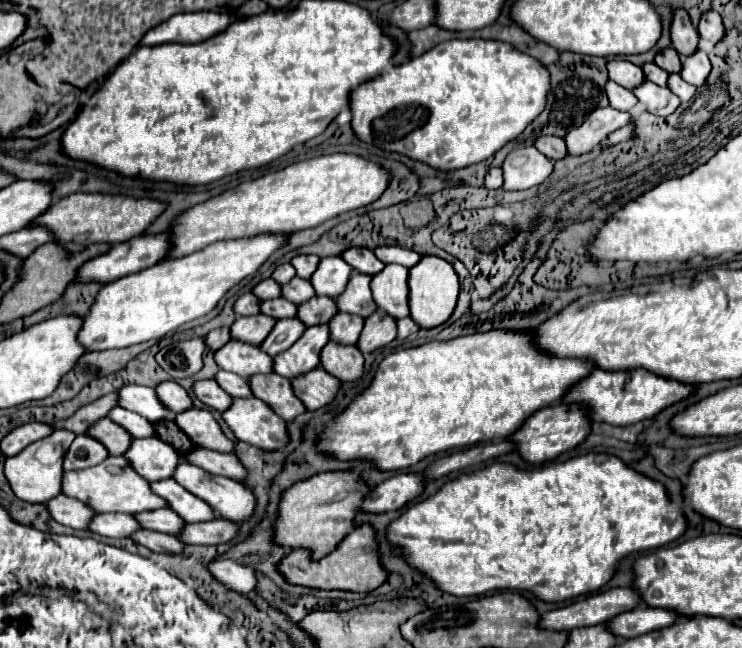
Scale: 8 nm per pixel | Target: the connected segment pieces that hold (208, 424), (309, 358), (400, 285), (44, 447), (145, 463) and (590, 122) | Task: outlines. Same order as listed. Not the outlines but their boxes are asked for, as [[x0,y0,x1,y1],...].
[[174,409,232,453],[274,325,328,379],[370,265,408,319],[4,429,74,503],[124,437,178,481],[564,107,630,155]]

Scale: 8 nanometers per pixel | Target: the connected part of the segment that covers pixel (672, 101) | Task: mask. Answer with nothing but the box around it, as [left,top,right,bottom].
[632,81,680,117]

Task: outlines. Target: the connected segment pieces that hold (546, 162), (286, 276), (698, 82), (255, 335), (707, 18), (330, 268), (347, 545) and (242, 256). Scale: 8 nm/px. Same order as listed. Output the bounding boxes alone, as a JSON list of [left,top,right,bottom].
[[504,147,552,191],[272,263,296,285],[680,49,710,87],[230,315,274,345],[696,11,724,43],[310,257,352,299],[276,525,388,593],[78,235,288,353]]

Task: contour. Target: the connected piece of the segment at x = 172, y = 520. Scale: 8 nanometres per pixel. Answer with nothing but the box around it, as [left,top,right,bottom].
[134,507,184,535]

